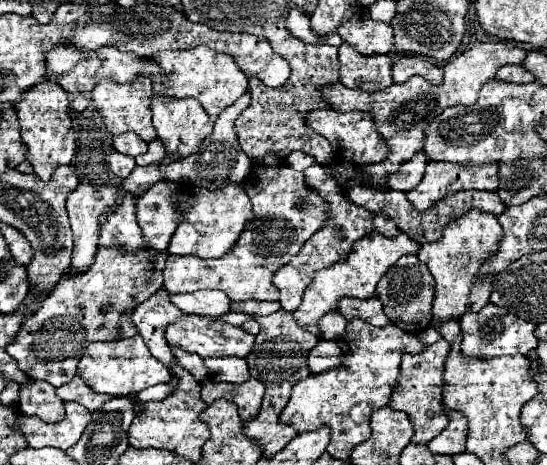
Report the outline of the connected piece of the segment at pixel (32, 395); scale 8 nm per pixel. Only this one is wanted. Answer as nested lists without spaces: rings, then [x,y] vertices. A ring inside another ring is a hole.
[[[33,379],[27,385],[21,385],[19,409],[25,415],[37,415],[47,423],[57,423],[65,413],[65,405],[59,405],[55,387],[49,385],[47,381]]]

